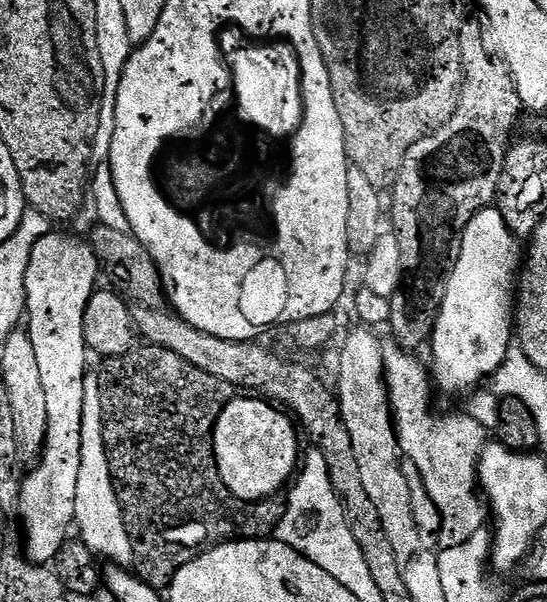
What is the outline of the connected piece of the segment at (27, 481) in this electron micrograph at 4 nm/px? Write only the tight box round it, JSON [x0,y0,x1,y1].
[17,230,100,565]

